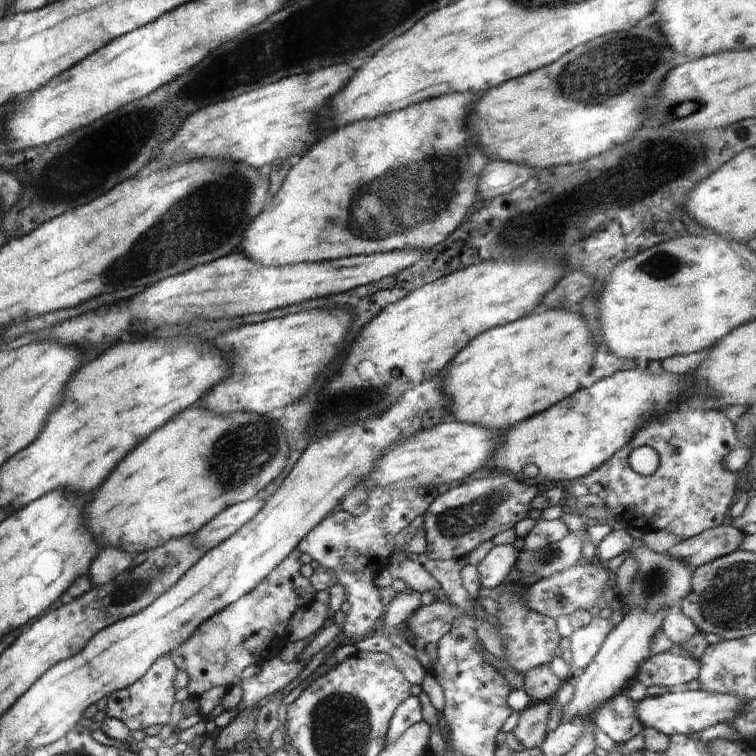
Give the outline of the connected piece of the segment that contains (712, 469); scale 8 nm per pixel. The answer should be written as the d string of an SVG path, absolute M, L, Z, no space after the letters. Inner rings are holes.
M690 405L676 406L640 426L638 432L602 466L577 479L576 482L584 484L590 493L604 500L611 519L618 522L626 520L628 524L634 526L634 529L643 532L667 530L684 540L722 525L729 519L731 505L735 502L736 478L732 471L725 468L723 460L739 444L740 441L734 432L734 424L722 411L714 409L705 411ZM641 446L654 448L659 456L659 467L650 476L640 476L629 465L630 452Z

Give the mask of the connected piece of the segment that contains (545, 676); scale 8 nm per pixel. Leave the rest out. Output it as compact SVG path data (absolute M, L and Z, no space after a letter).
M549 665L527 670L524 674L523 690L532 698L531 702L554 701L561 688L561 680L556 678Z

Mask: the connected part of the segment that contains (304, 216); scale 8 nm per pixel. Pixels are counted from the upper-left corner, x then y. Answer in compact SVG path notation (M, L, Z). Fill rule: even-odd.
M463 92L450 93L417 105L409 106L404 110L397 110L389 115L377 116L373 119L360 119L350 123L341 129L336 129L320 138L314 143L306 154L302 154L298 164L292 166L284 178L278 192L272 198L272 202L262 209L256 220L250 222L246 232L242 235L240 248L242 254L264 266L295 265L296 263L313 263L331 261L344 257L371 255L401 250L424 249L438 244L448 238L448 234L462 224L464 216L468 214L468 208L474 208L477 201L478 181L489 157L483 152L483 148L477 142L477 136L471 130L471 114L473 104L481 97L481 94Z

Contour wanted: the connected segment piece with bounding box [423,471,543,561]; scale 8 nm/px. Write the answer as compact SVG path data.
M492 473L486 478L460 483L439 494L423 514L427 549L423 558L445 561L467 557L476 546L492 540L500 532L514 528L517 522L528 517L531 502L543 488L532 482L518 482L512 477Z

